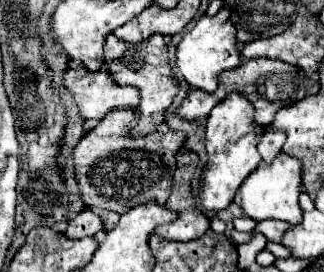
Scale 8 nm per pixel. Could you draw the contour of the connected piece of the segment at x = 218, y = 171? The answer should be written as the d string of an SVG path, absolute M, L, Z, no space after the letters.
M232 93L226 97L226 101L218 103L208 121L206 121L206 151L208 151L208 165L202 179L202 191L200 201L202 207L208 211L222 211L226 209L242 181L258 167L260 155L256 151L256 145L264 133L262 127L252 125L254 109L250 101L238 93Z

